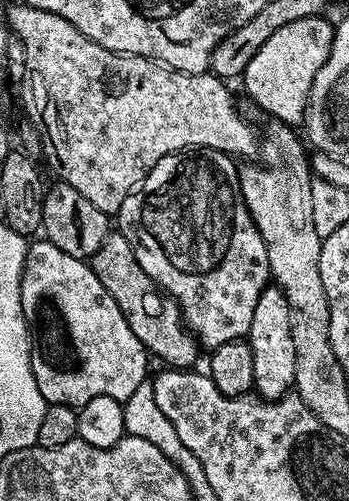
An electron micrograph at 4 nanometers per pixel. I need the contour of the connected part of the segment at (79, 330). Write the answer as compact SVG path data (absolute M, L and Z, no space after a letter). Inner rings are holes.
M47 241L35 242L29 243L29 252L25 255L21 304L29 325L29 356L39 393L43 393L46 404L62 403L74 409L91 401L91 397L115 397L122 401L131 397L131 393L146 382L147 352L139 337L131 333L131 325L127 325L123 313L119 313L115 297L103 289L86 260L71 257L71 253L63 253L63 249L55 249L55 245Z

